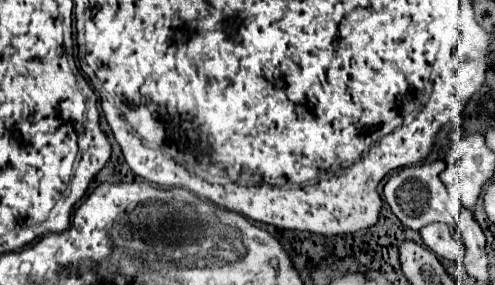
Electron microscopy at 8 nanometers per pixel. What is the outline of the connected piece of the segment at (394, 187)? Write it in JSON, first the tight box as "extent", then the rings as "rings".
{"extent":[384,160,454,230],"rings":[[[434,160],[434,162],[422,162],[416,166],[406,166],[402,170],[398,170],[396,174],[390,176],[390,180],[384,184],[384,202],[390,206],[390,210],[396,214],[396,218],[412,228],[412,230],[420,230],[426,224],[432,222],[446,222],[450,226],[454,226],[454,218],[448,214],[446,208],[446,186],[440,180],[440,172],[446,168],[444,160]]]}

